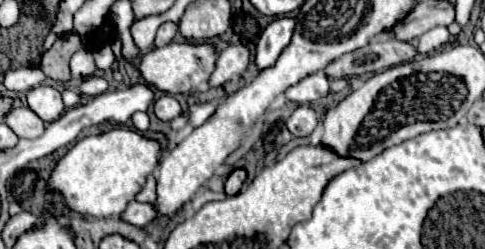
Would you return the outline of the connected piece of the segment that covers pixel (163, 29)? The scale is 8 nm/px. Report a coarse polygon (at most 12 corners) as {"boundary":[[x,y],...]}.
{"boundary":[[162,23],[154,47],[164,47],[178,31],[176,23]]}

